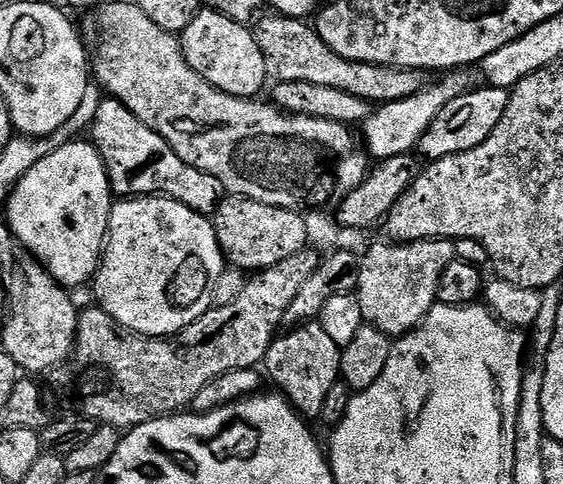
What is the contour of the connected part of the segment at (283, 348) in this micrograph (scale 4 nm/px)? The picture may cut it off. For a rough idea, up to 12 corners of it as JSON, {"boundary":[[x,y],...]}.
{"boundary":[[319,320],[272,340],[263,372],[305,419],[341,380]]}

